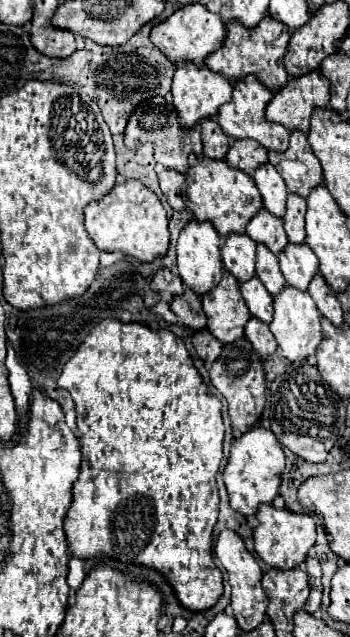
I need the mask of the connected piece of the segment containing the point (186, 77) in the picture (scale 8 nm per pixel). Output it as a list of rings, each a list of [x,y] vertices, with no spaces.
[[[193,63],[179,65],[177,71],[175,71],[175,77],[173,77],[173,89],[171,89],[171,93],[173,93],[173,105],[177,109],[177,117],[181,121],[181,129],[187,133],[201,119],[217,115],[219,107],[231,101],[231,89],[233,89],[231,83],[223,75],[213,73],[207,67],[199,69]]]

